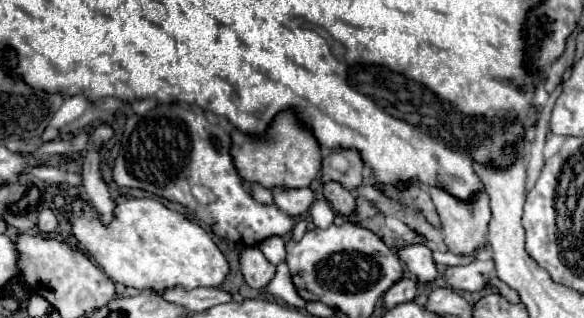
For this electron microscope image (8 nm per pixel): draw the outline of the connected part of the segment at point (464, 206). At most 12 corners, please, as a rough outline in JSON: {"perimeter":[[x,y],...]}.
{"perimeter":[[429,187],[449,251],[487,245],[489,199],[469,201]]}

